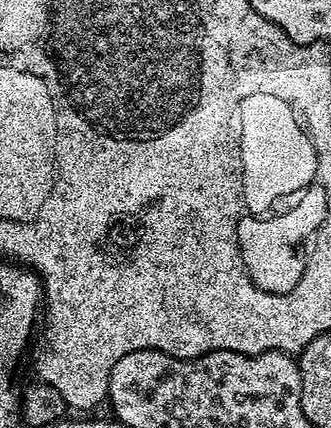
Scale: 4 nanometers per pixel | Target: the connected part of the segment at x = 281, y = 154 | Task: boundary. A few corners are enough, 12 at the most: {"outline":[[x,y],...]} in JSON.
{"outline":[[243,102],[251,206],[302,186],[315,166],[285,102]]}

